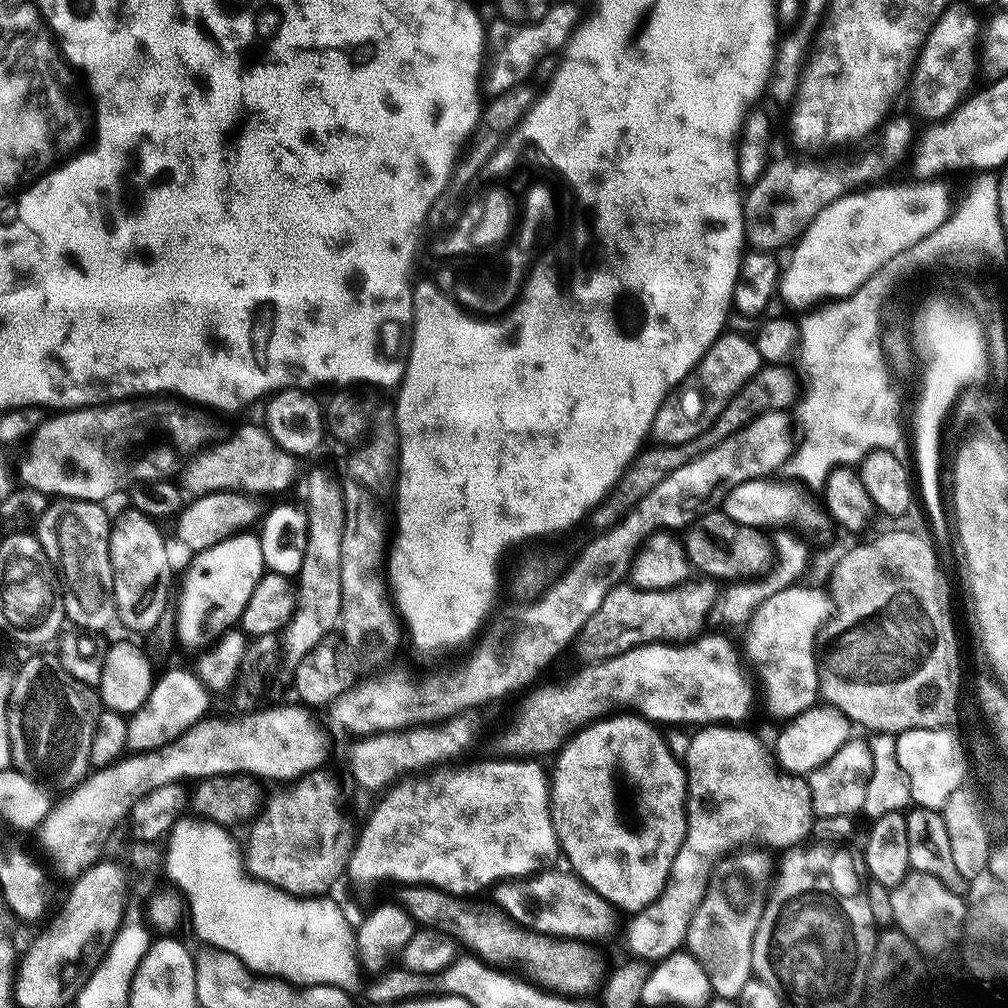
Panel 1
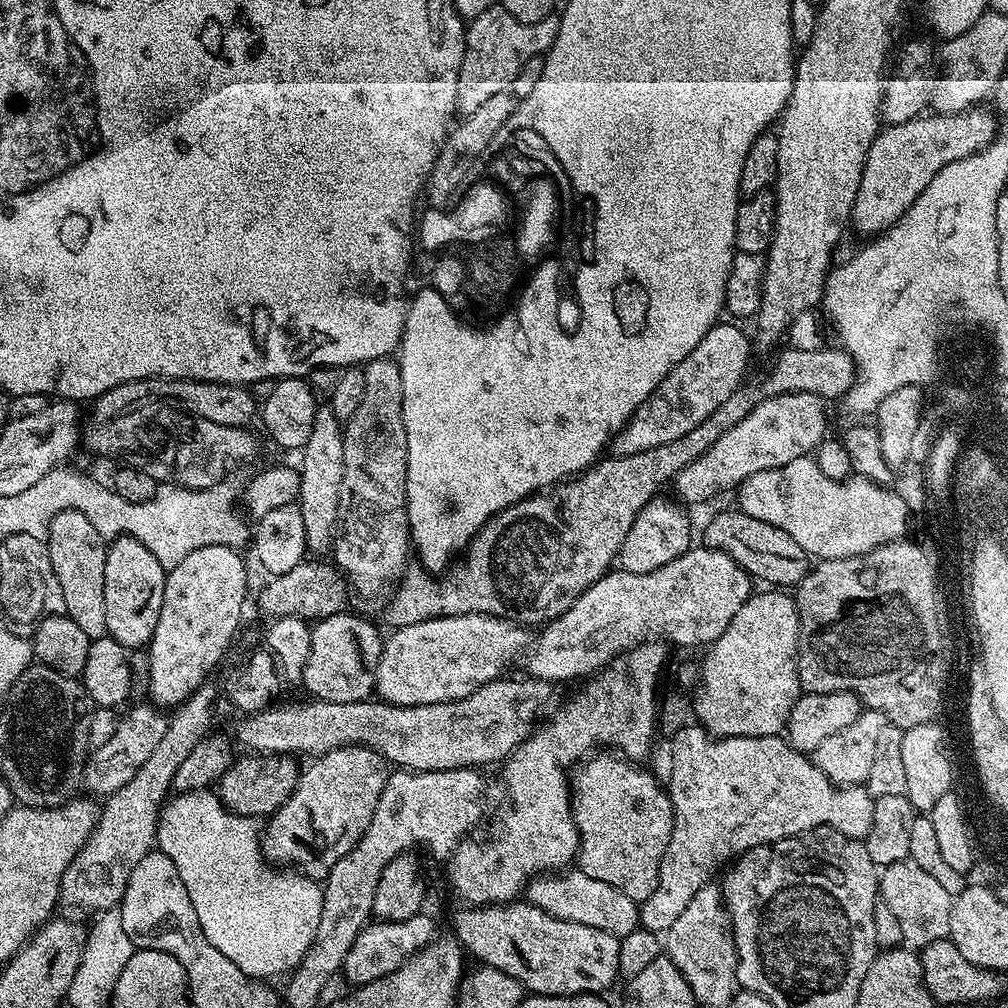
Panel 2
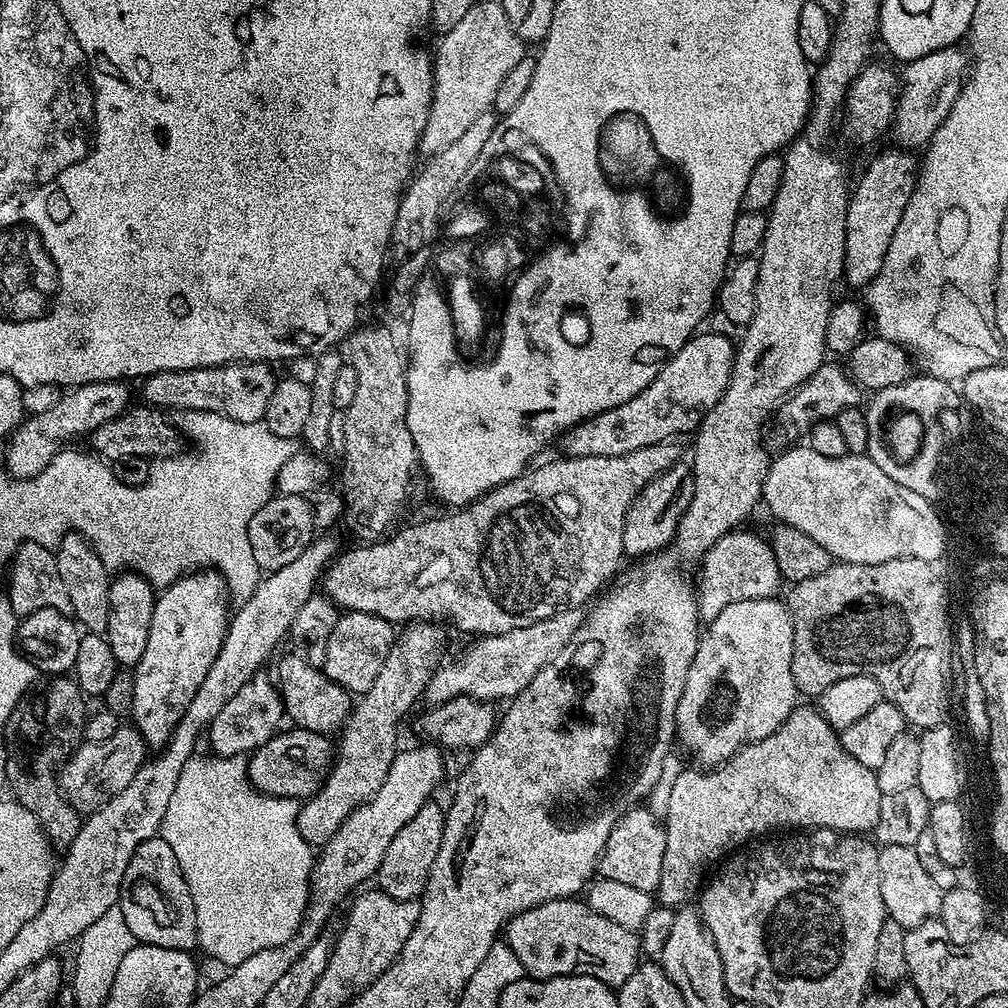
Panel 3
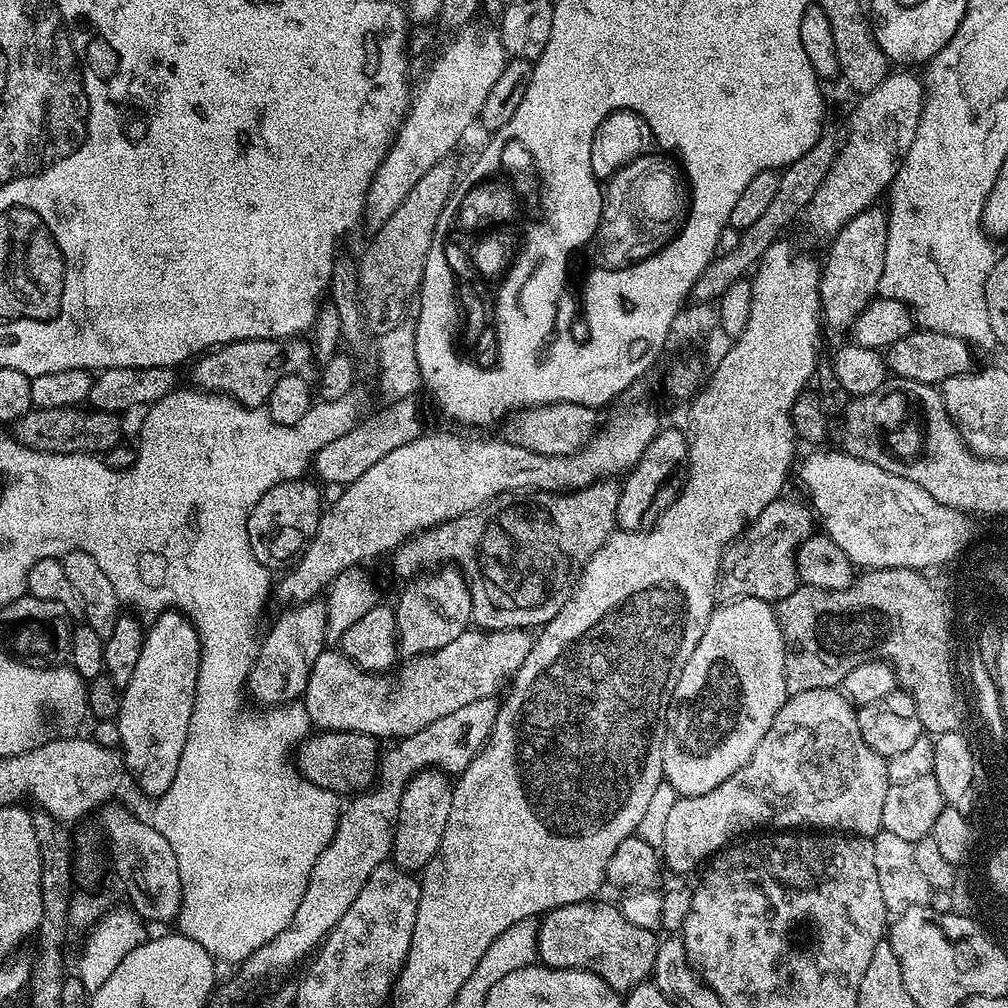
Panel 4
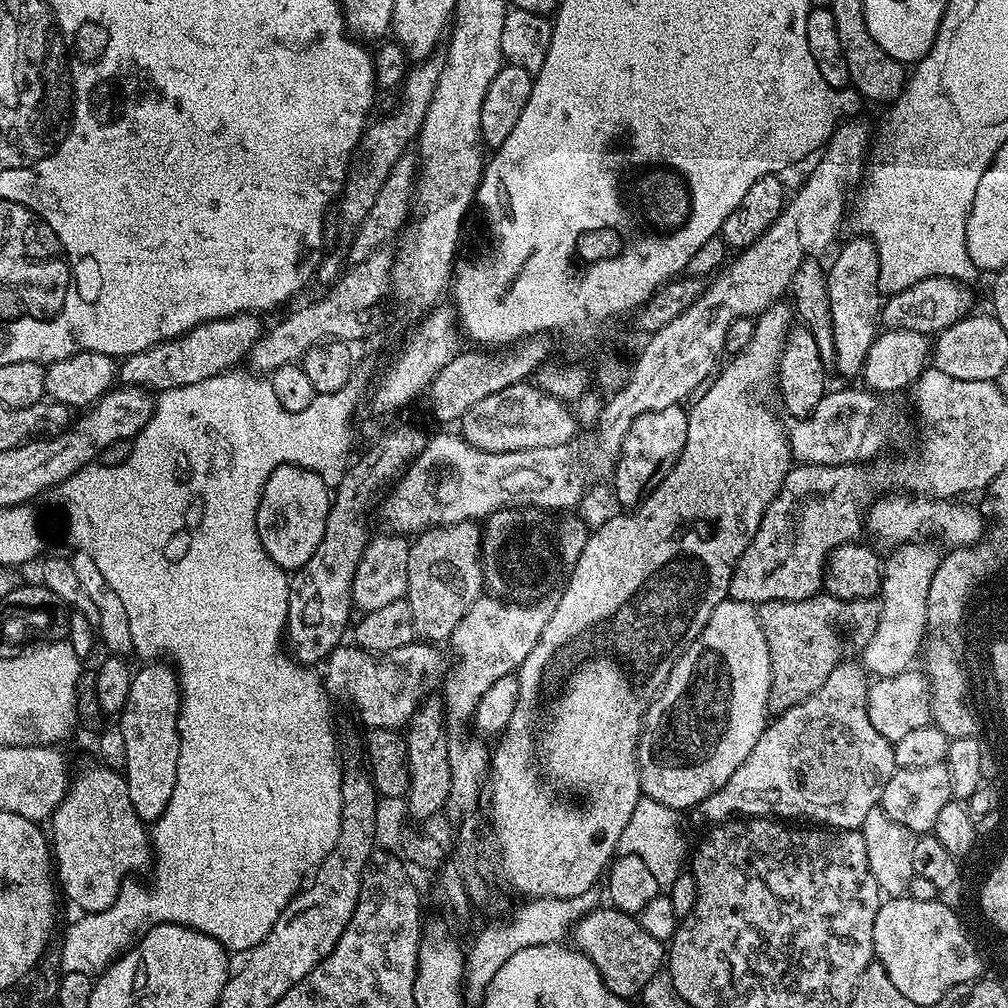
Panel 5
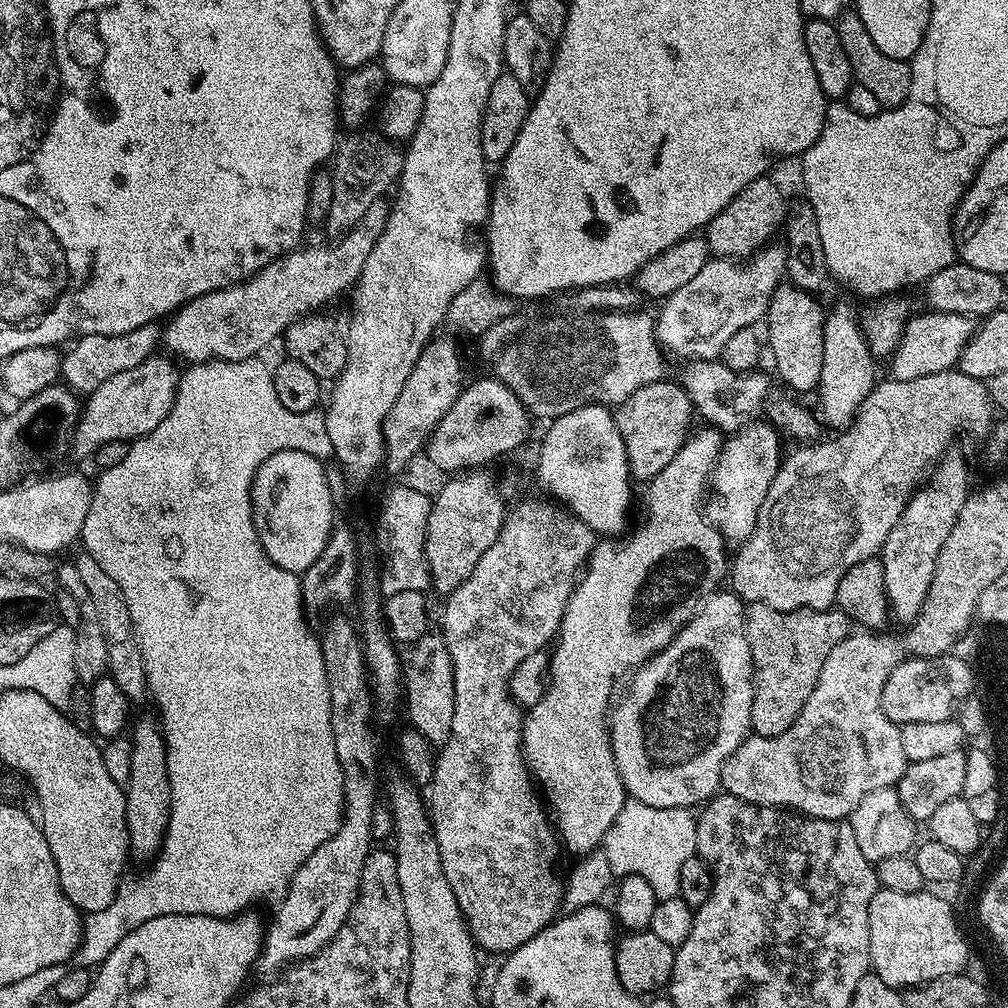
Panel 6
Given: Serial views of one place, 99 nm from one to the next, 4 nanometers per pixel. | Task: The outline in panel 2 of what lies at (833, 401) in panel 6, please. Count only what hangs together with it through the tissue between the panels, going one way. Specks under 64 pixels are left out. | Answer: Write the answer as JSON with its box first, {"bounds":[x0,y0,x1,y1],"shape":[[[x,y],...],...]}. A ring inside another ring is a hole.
{"bounds":[851,106,998,237],"shape":[[[977,106],[967,112],[923,114],[902,125],[881,127],[874,142],[870,142],[866,166],[862,166],[862,182],[852,207],[851,227],[872,237],[887,233],[904,217],[918,194],[930,186],[934,174],[938,174],[942,166],[981,152],[996,139],[998,123],[993,116],[984,106]]]}

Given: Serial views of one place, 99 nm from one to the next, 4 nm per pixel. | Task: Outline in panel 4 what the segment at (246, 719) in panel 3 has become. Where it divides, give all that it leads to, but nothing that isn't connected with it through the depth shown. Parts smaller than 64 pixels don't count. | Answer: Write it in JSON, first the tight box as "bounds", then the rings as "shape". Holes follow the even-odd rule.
{"bounds":[247,598,328,706],"shape":[[[315,598],[296,602],[285,608],[288,609],[273,622],[272,629],[265,636],[263,633],[256,650],[256,658],[252,662],[252,669],[248,672],[247,691],[254,692],[255,698],[262,702],[261,704],[268,706],[286,706],[303,697],[310,678],[310,670],[314,666],[314,662],[318,662],[318,654],[325,652],[328,640],[326,634],[328,606],[323,599]]]}

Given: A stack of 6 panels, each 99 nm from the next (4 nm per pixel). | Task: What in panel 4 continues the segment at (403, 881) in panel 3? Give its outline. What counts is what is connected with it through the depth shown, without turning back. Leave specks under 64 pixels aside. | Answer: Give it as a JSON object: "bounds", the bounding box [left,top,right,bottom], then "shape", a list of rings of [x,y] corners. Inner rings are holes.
{"bounds":[391,766,453,874],"shape":[[[433,766],[421,769],[404,787],[396,815],[396,837],[392,843],[391,855],[399,868],[416,874],[427,866],[430,858],[434,858],[442,842],[442,830],[446,830],[446,818],[450,818],[453,787],[453,781]]]}

